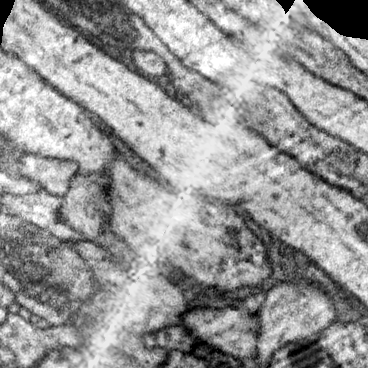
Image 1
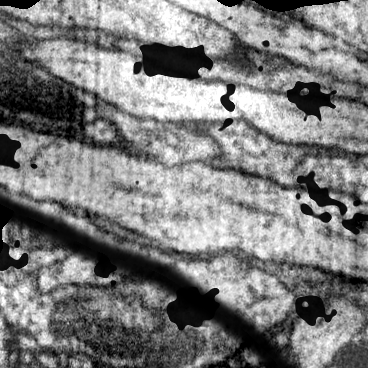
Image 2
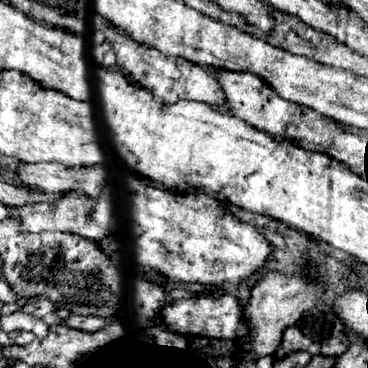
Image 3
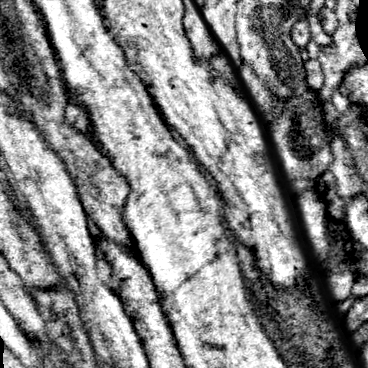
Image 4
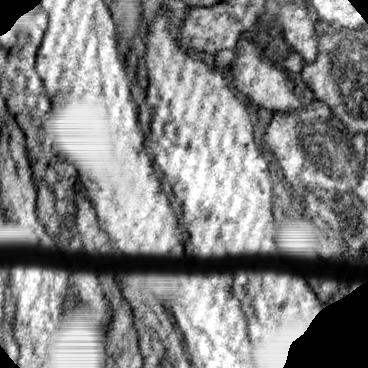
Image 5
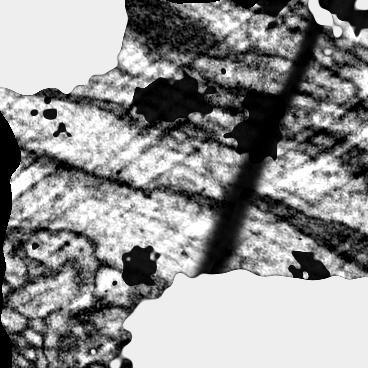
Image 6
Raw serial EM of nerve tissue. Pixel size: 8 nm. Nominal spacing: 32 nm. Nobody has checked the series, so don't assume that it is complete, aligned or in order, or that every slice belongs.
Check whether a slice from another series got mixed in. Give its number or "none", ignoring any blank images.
none

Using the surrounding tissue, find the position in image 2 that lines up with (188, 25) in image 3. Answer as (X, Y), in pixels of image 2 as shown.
(173, 85)

